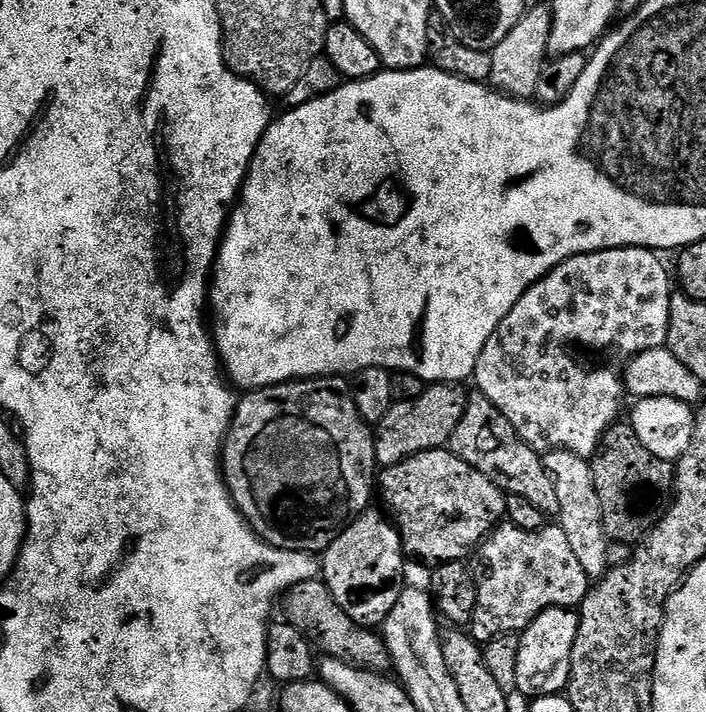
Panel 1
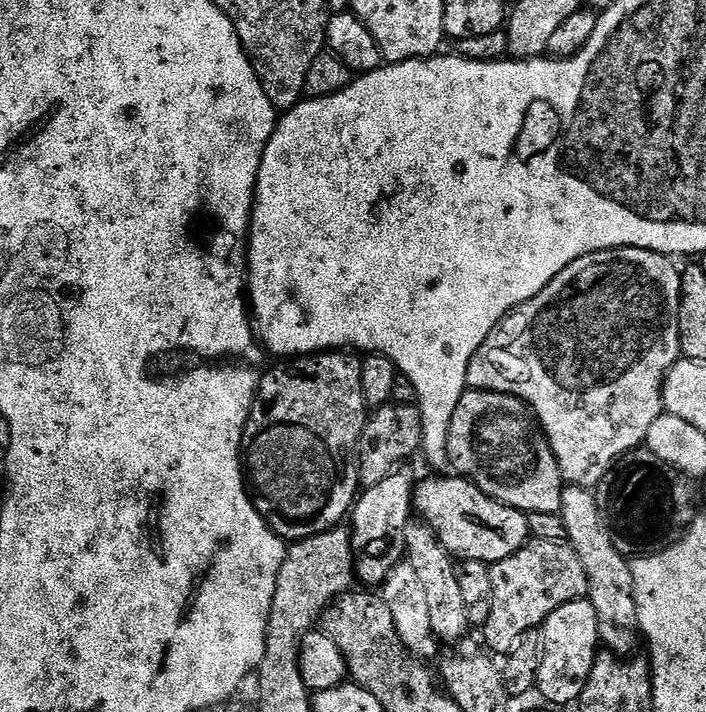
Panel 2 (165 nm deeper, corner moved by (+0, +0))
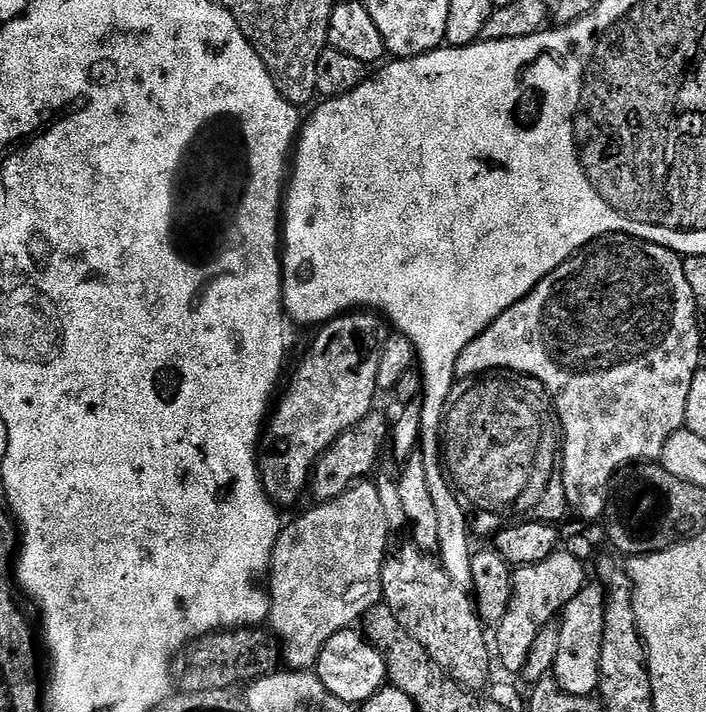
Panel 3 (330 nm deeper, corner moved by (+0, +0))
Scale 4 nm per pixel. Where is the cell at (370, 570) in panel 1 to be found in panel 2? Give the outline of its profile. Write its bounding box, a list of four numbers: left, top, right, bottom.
[350,470,414,586]

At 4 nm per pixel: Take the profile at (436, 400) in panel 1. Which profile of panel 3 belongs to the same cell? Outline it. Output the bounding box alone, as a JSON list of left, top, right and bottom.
[310,410,390,502]

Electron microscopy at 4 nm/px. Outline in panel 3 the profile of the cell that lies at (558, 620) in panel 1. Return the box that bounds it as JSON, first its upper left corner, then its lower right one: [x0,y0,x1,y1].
[554,582,606,696]

